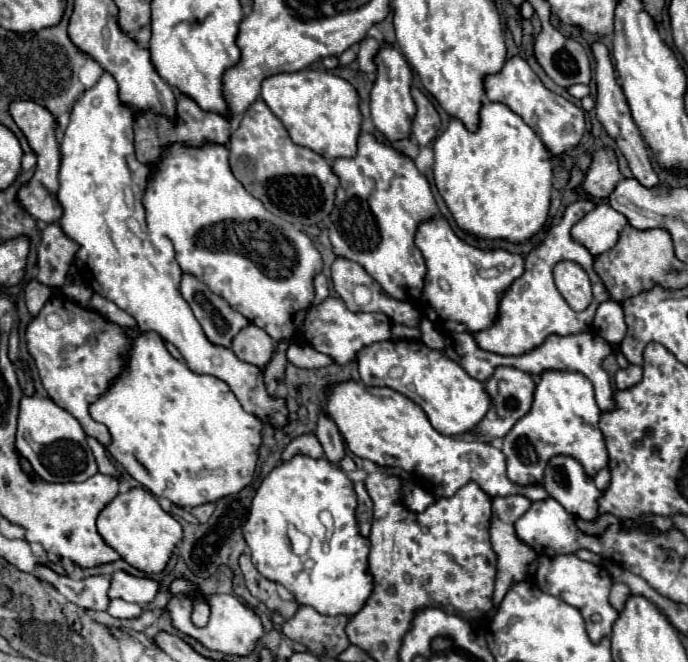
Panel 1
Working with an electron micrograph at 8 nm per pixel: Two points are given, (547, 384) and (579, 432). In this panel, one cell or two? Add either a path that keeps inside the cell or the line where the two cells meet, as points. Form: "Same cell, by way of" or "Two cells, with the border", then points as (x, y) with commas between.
Same cell, by way of (542, 393), (567, 431)

